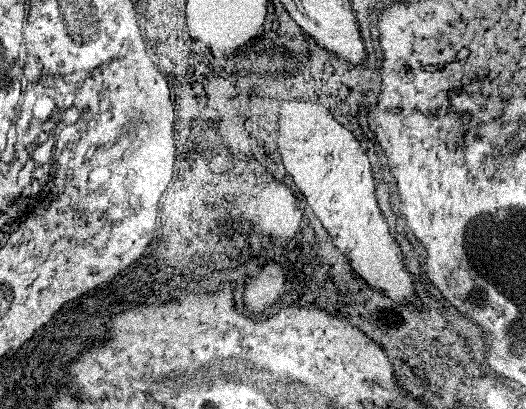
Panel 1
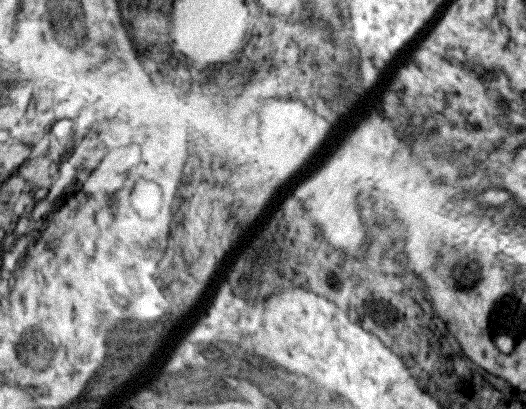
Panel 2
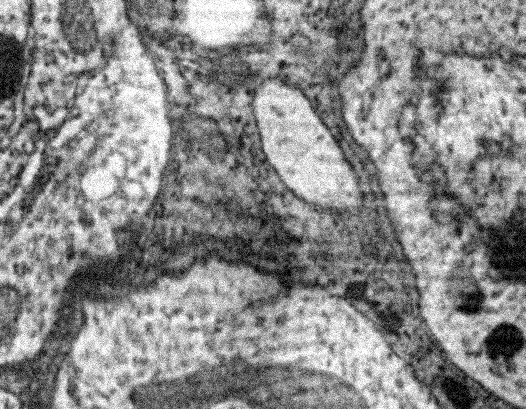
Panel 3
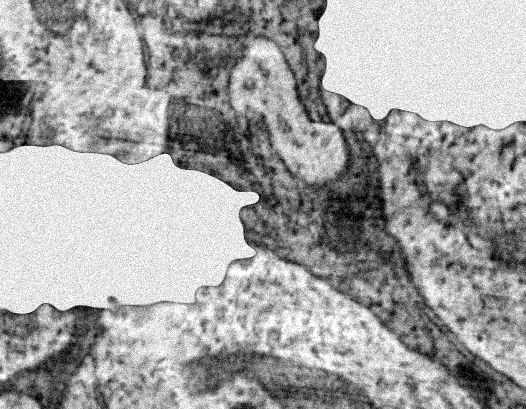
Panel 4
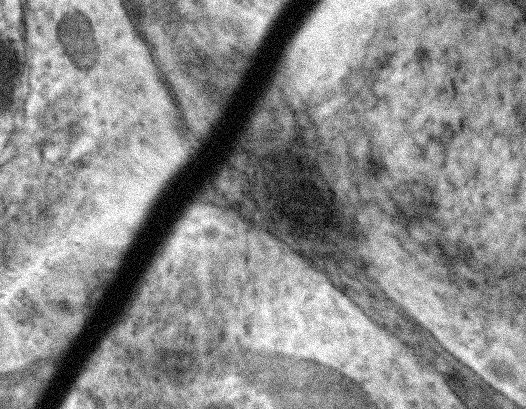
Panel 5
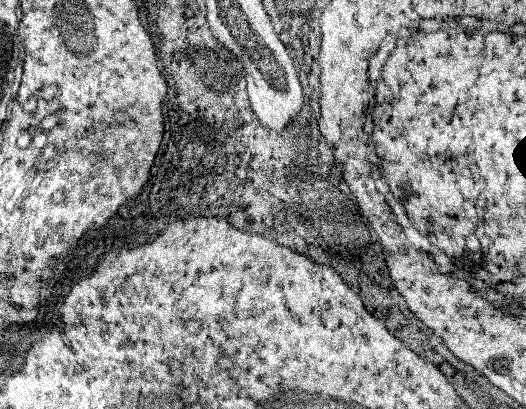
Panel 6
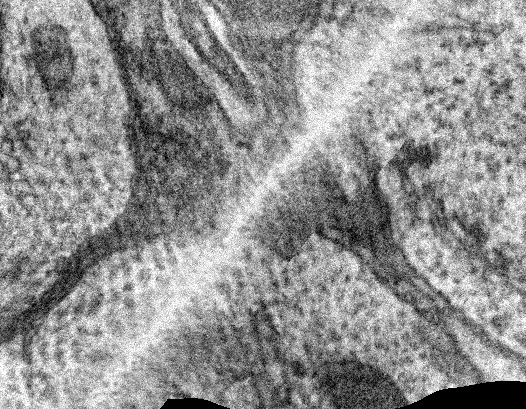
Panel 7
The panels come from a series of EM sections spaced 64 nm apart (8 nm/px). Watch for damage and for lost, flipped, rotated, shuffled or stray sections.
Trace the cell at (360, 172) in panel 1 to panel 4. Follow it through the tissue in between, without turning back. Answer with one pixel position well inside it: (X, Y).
(263, 91)

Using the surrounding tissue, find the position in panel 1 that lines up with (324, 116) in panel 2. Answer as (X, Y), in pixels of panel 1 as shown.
(324, 103)

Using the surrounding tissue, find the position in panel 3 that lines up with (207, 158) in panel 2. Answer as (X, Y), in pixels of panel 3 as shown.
(191, 156)

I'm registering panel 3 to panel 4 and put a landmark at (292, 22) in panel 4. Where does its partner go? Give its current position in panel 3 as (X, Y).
(308, 46)

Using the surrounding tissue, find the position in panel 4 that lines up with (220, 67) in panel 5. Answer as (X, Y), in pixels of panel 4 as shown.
(197, 31)

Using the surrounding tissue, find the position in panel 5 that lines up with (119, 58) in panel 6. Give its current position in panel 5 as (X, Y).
(119, 71)

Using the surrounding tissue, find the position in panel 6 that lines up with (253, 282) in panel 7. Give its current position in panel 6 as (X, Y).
(249, 276)

